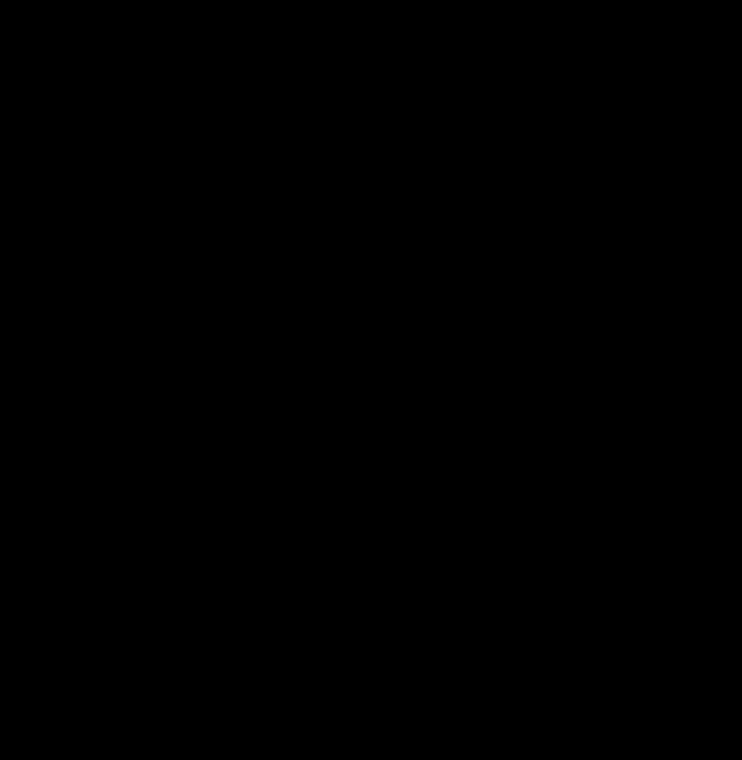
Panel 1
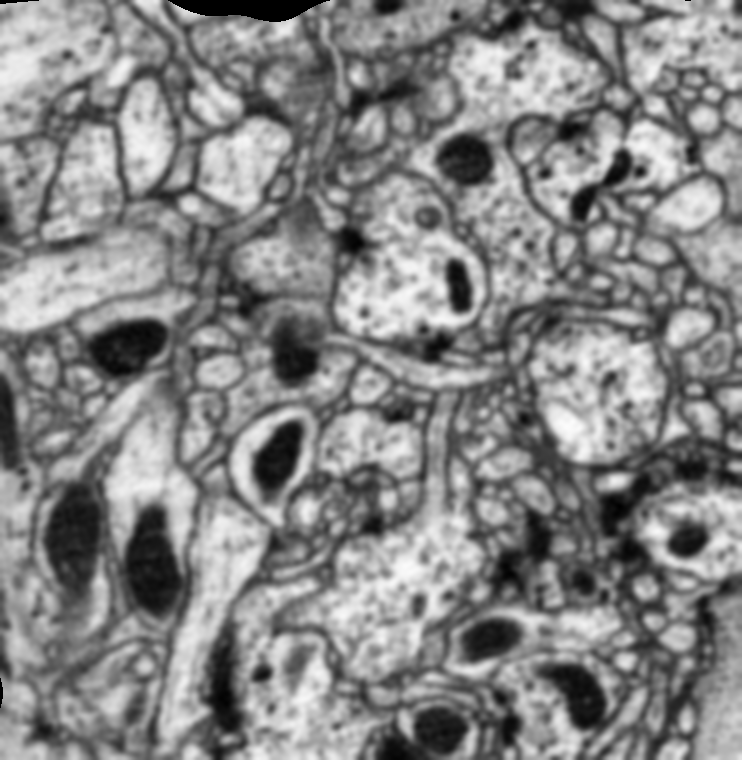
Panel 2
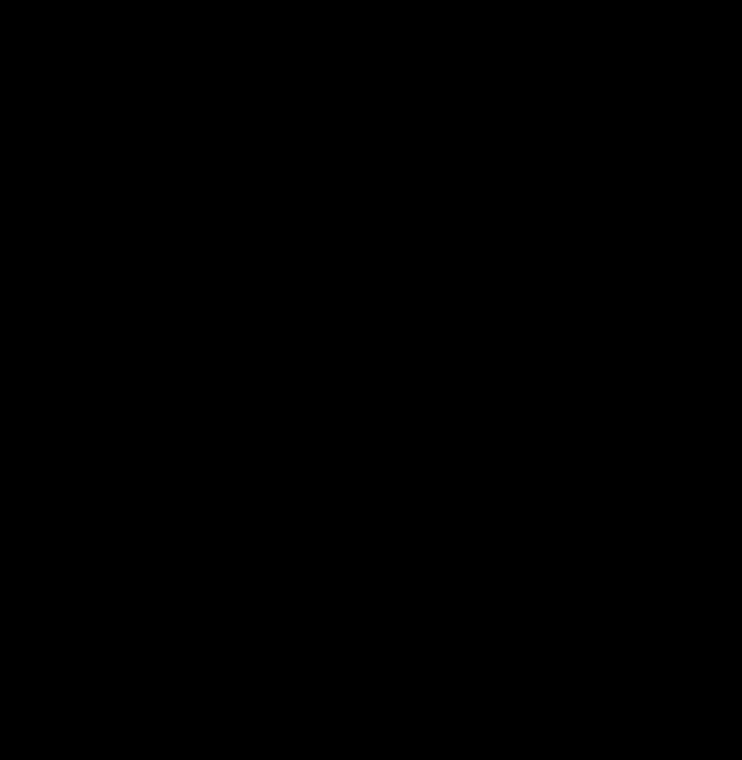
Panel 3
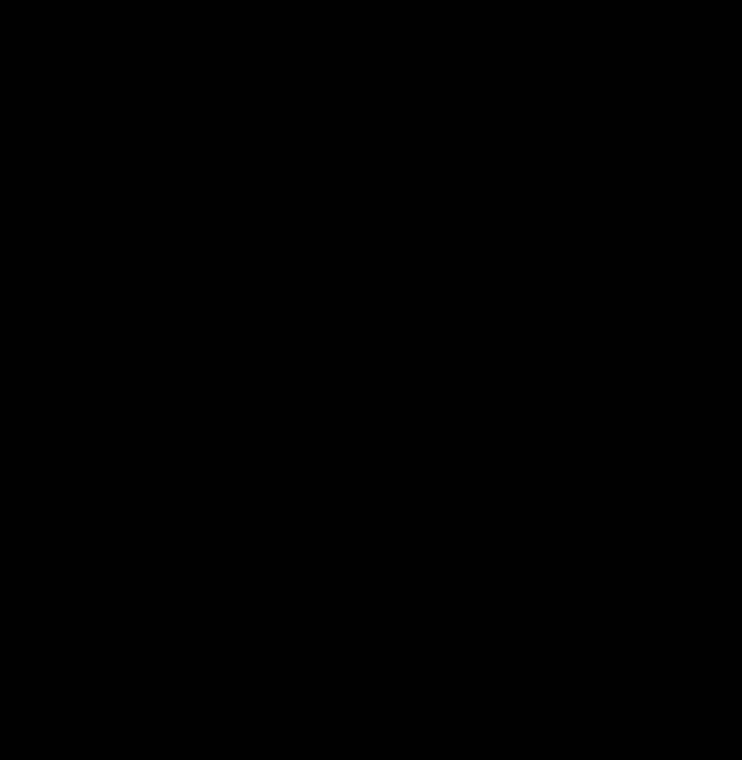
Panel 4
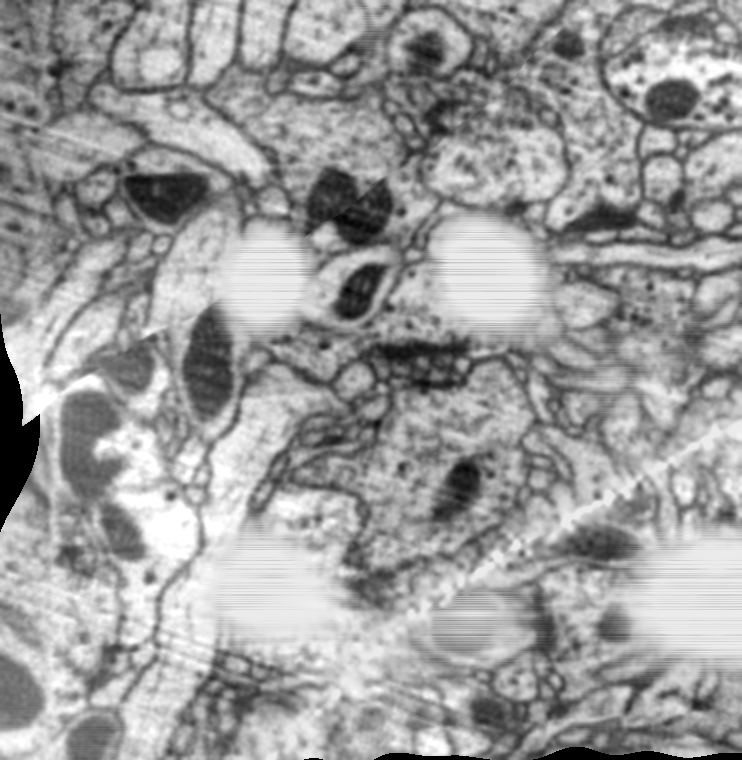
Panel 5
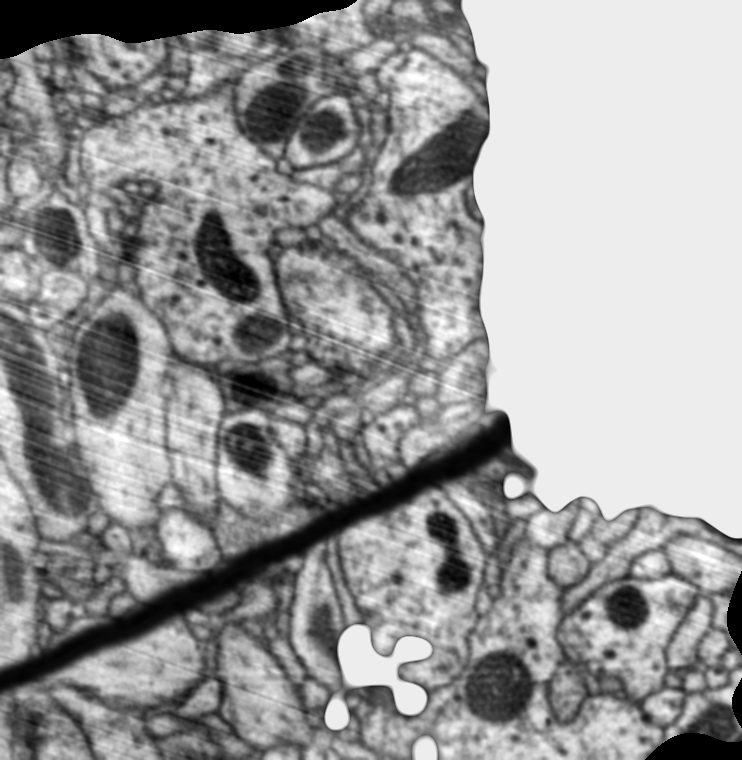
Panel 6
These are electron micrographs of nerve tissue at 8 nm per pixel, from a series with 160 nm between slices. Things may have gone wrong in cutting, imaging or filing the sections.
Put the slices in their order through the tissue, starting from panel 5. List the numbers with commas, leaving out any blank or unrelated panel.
5, 2, 6

